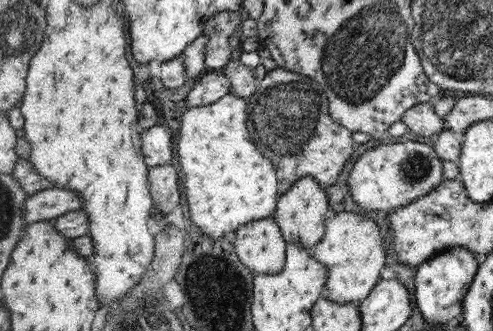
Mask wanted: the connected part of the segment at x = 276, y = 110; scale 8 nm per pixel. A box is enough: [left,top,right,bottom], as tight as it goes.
[245,67,353,195]

